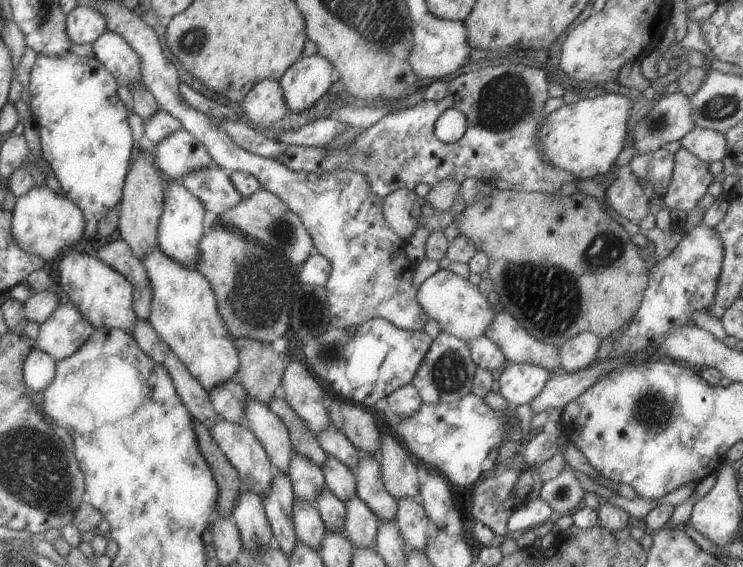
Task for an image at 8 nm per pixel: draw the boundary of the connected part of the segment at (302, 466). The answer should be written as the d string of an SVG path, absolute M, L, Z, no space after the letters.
M295 450L291 454L286 476L291 482L294 498L311 504L325 487L320 466L310 462Z

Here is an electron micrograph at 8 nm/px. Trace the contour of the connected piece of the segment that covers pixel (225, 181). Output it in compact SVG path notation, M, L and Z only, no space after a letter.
M213 162L209 167L187 174L179 182L203 204L205 211L216 216L244 200L229 181L228 172Z

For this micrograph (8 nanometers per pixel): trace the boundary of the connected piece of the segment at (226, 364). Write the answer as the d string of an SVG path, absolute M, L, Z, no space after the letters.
M154 247L140 259L151 290L147 318L159 339L179 358L185 369L209 392L218 383L235 379L239 365L233 338L219 317L207 280L195 268L186 268Z

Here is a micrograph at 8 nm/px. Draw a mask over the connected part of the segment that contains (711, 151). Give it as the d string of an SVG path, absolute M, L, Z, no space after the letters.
M694 127L680 139L681 147L707 164L721 161L726 152L726 141L720 133Z

